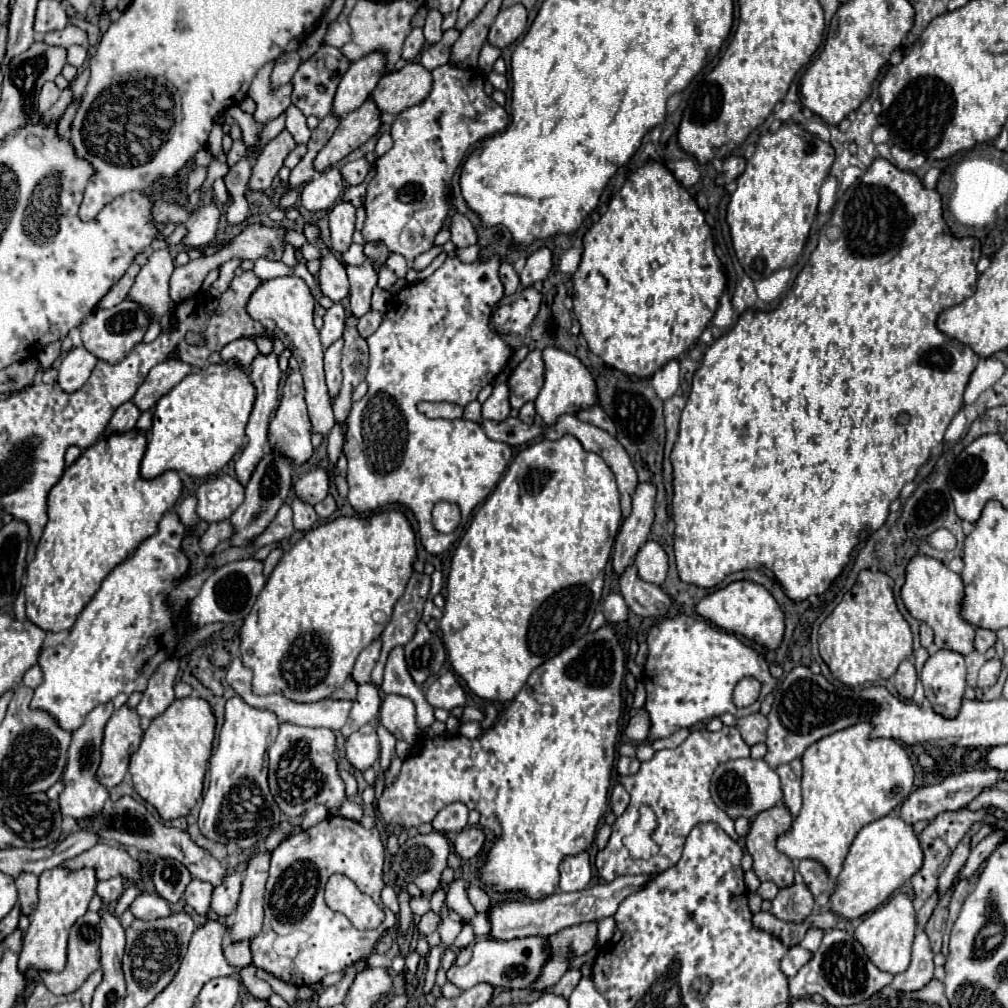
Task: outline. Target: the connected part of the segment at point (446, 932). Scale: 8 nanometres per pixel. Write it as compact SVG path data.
M443 905L443 911L441 911L441 925L439 925L439 933L441 933L441 939L443 939L443 945L451 947L455 937L459 935L461 931L461 923L457 921L449 921L447 919L447 907Z

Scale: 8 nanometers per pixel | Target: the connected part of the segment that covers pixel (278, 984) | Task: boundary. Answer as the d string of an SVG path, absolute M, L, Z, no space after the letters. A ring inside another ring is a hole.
M257 969L257 977L259 977L259 979L265 979L265 981L273 987L273 991L275 991L277 995L281 995L289 1005L295 1003L295 999L297 999L297 987L293 987L291 983L285 983L285 981L281 981L281 979L277 979L277 977L271 977L271 975L265 973L263 969Z

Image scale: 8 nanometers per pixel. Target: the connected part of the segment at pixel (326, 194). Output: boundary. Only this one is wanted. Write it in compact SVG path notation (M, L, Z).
M329 167L327 171L317 173L309 183L303 185L301 201L309 211L331 209L343 193L343 177L337 167Z

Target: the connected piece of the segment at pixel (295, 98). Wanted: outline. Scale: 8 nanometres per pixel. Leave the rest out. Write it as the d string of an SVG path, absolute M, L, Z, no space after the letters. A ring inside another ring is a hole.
M321 45L321 49L313 57L303 61L301 67L297 69L297 73L293 75L293 79L291 79L291 83L293 83L291 101L303 111L305 117L309 117L309 115L315 115L319 119L327 117L333 111L335 91L339 87L341 77L349 69L349 65L351 65L351 61L345 59L345 55L341 55L341 51L337 51L337 47Z

